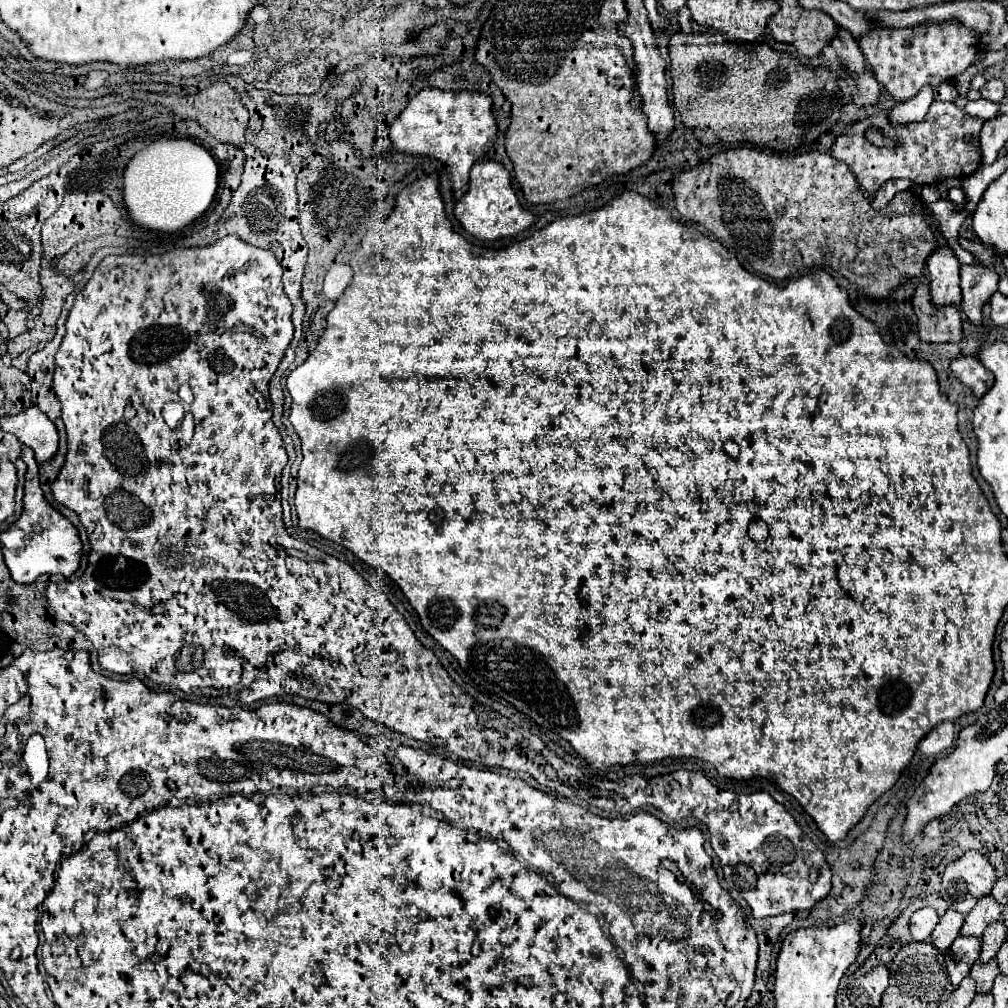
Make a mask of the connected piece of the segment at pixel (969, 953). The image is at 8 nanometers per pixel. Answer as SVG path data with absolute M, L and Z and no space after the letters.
M957 936L949 950L945 950L945 970L949 970L949 980L957 986L969 974L973 962L979 960L981 942L973 936Z

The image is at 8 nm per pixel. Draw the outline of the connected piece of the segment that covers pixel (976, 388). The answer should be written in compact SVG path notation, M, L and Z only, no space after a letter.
M957 356L951 360L953 374L967 384L977 398L993 386L993 374L975 356Z

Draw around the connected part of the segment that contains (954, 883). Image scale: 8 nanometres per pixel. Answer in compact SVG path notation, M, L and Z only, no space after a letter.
M971 850L945 866L941 876L941 896L953 910L967 914L975 906L977 898L991 892L995 880L995 870L989 860Z

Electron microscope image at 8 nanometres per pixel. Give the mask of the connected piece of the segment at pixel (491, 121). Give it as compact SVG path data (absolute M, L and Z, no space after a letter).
M423 88L417 96L413 96L407 108L397 116L397 120L389 128L389 138L393 146L401 152L415 156L433 156L445 162L451 170L451 186L453 190L467 190L469 186L469 170L471 166L489 152L489 148L497 140L497 118L493 114L493 100L485 92L451 92L439 88Z

